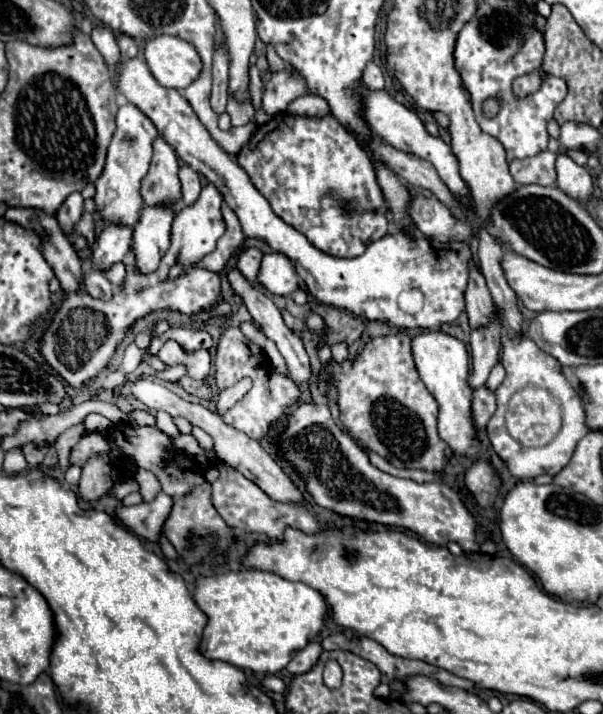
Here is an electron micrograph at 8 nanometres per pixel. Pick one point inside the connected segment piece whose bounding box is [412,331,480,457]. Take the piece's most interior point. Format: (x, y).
(443, 363)

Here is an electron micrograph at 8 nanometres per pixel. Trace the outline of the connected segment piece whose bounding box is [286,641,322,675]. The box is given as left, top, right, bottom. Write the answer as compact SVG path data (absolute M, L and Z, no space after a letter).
M312 641L312 643L308 643L302 651L296 653L296 657L288 663L286 669L288 669L292 675L308 673L308 671L316 665L316 659L320 659L320 655L322 655L322 647L320 647L320 643Z

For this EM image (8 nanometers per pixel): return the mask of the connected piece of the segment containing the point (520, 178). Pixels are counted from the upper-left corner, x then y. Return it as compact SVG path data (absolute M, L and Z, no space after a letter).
M540 151L528 159L514 159L510 163L510 173L518 185L554 185L556 183L556 153Z

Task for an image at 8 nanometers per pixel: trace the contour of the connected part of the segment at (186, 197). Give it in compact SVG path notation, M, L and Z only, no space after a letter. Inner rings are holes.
M182 165L180 171L178 171L178 177L182 181L182 201L186 205L192 205L198 195L200 195L200 189L202 189L202 177L198 171L194 171L192 167L188 165Z

